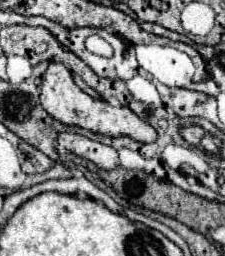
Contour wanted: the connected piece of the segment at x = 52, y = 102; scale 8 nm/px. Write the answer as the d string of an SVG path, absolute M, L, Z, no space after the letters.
M51 61L43 81L41 81L41 105L45 107L45 111L49 115L53 115L53 119L65 123L65 125L77 125L83 129L89 129L93 133L101 133L101 135L109 135L109 137L119 137L119 135L129 135L135 141L141 143L151 143L157 139L155 129L143 121L139 115L135 115L129 107L115 107L103 99L95 99L91 95L87 95L85 91L81 91L75 81L71 71L57 61Z

